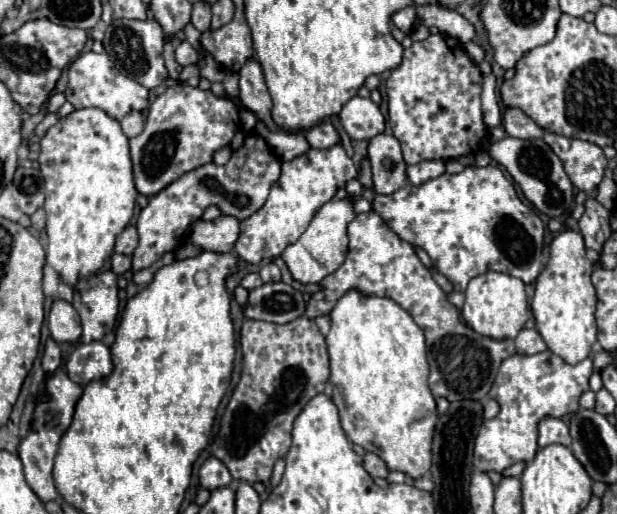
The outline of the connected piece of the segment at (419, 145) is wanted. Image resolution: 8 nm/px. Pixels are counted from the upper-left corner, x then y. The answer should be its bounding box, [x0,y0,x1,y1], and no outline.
[386,33,488,165]

